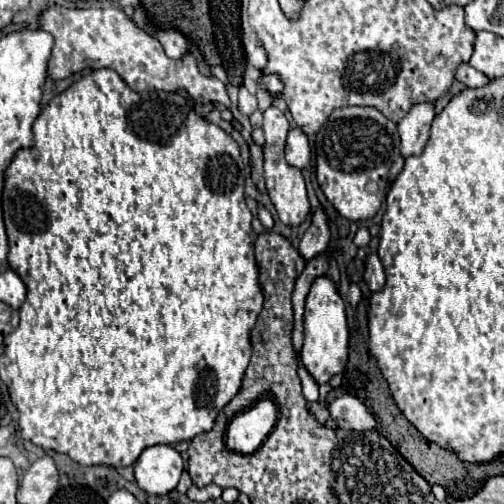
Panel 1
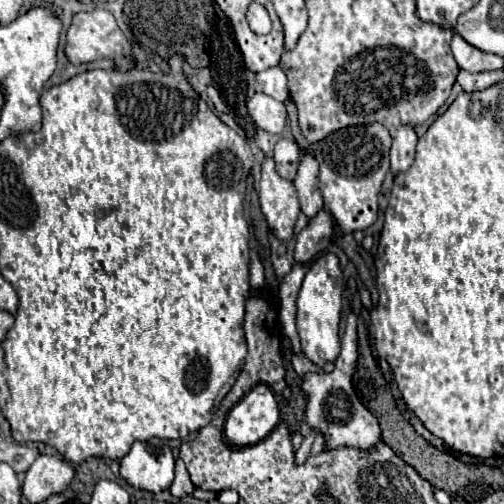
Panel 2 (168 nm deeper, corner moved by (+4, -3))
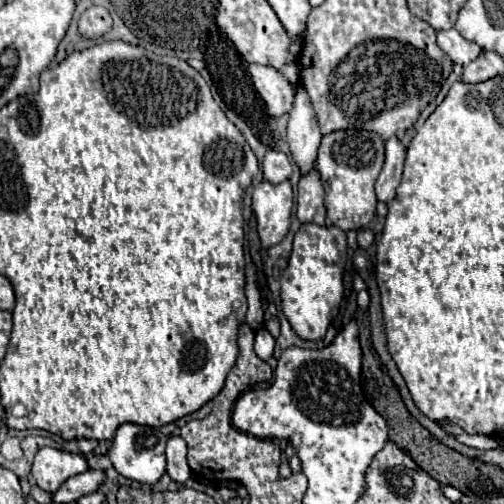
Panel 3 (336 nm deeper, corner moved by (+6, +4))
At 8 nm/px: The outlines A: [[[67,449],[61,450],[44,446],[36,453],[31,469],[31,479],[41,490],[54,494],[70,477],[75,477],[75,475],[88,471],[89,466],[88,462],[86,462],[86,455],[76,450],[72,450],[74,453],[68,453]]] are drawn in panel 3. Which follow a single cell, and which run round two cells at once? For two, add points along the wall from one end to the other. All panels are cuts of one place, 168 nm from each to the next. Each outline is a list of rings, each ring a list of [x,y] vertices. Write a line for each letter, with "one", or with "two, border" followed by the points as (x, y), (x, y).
A: one

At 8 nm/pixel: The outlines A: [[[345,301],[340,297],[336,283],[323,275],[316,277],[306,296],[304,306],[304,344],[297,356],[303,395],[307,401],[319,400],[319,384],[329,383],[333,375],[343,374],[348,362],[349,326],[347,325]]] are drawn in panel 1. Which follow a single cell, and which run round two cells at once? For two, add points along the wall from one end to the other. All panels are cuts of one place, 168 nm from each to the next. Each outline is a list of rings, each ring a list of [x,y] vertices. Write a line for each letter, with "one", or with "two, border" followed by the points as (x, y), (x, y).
A: two, border (298, 354), (304, 367), (318, 384)

